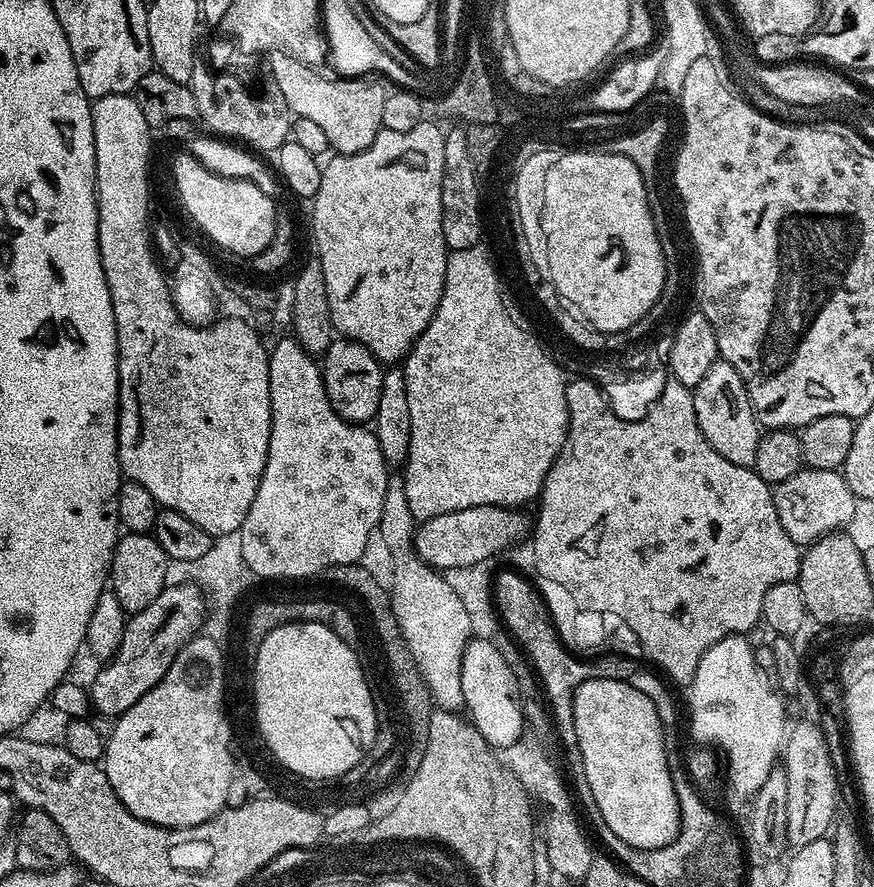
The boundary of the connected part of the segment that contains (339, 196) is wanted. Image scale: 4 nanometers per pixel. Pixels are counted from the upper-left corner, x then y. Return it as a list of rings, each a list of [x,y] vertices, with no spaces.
[[[381,128],[374,142],[366,146],[366,150],[349,156],[333,155],[331,157],[333,160],[323,165],[320,173],[320,189],[311,201],[312,236],[316,239],[317,252],[315,255],[322,266],[322,278],[326,278],[326,298],[330,302],[333,329],[341,337],[357,340],[359,344],[366,346],[366,350],[370,350],[370,354],[374,354],[374,358],[384,366],[392,366],[403,361],[412,351],[412,345],[434,318],[446,282],[446,262],[450,251],[442,234],[442,210],[438,210],[438,188],[434,188],[434,178],[422,178],[422,174],[402,174],[400,156],[402,156],[402,131]]]

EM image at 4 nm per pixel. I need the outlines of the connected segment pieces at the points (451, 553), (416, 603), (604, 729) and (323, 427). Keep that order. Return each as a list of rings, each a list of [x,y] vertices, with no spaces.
[[[474,506],[470,510],[458,510],[450,514],[438,514],[423,521],[415,531],[415,549],[431,567],[447,570],[456,567],[470,567],[483,559],[499,557],[499,552],[515,546],[519,540],[527,541],[530,536],[530,516],[524,510]]]
[[[424,588],[424,592],[390,592],[390,595],[392,609],[402,630],[402,638],[406,638],[406,646],[410,646],[414,662],[430,690],[433,701],[442,708],[459,709],[464,702],[462,694],[464,651],[469,640],[473,639],[470,617],[466,614],[466,606],[462,606],[462,598],[458,598],[458,594],[451,588]]]
[[[596,678],[584,681],[573,696],[574,727],[577,731],[577,746],[581,750],[579,763],[588,771],[590,790],[596,792],[596,799],[602,800],[605,820],[621,837],[635,848],[661,848],[666,846],[680,829],[680,808],[678,794],[667,764],[666,746],[663,740],[663,726],[654,710],[654,702],[634,690],[626,681],[610,681]]]
[[[280,338],[271,345],[268,353],[268,373],[270,374],[270,410],[272,425],[270,426],[270,446],[266,454],[266,466],[262,470],[262,478],[258,482],[258,494],[254,494],[254,502],[250,502],[250,510],[246,510],[246,518],[240,527],[242,538],[242,558],[246,558],[246,566],[253,577],[265,576],[268,580],[304,580],[307,576],[327,573],[329,568],[343,564],[355,564],[363,561],[364,551],[368,548],[368,539],[373,538],[382,518],[382,506],[386,497],[387,478],[390,466],[382,454],[382,446],[378,446],[378,438],[371,427],[363,424],[352,424],[336,413],[330,398],[326,394],[324,373],[317,357],[307,352],[295,338]]]

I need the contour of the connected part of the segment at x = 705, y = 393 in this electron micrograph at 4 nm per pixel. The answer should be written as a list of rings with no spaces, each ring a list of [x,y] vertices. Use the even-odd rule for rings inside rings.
[[[717,358],[714,366],[706,370],[702,382],[692,389],[694,398],[694,418],[698,418],[698,430],[726,458],[726,462],[734,462],[734,466],[752,468],[758,458],[758,446],[762,429],[756,422],[756,412],[752,408],[750,398],[746,394],[744,379],[730,366],[730,362]]]

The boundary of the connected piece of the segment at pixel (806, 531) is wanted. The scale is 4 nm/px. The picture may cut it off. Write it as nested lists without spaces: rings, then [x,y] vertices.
[[[807,466],[801,468],[798,474],[786,478],[786,482],[775,485],[772,488],[772,497],[774,506],[778,510],[778,518],[786,530],[786,534],[790,534],[794,543],[801,546],[810,545],[815,540],[821,540],[823,536],[828,536],[832,532],[847,529],[852,523],[858,503],[858,497],[850,490],[850,486],[846,486],[843,475],[839,471],[818,470]]]

